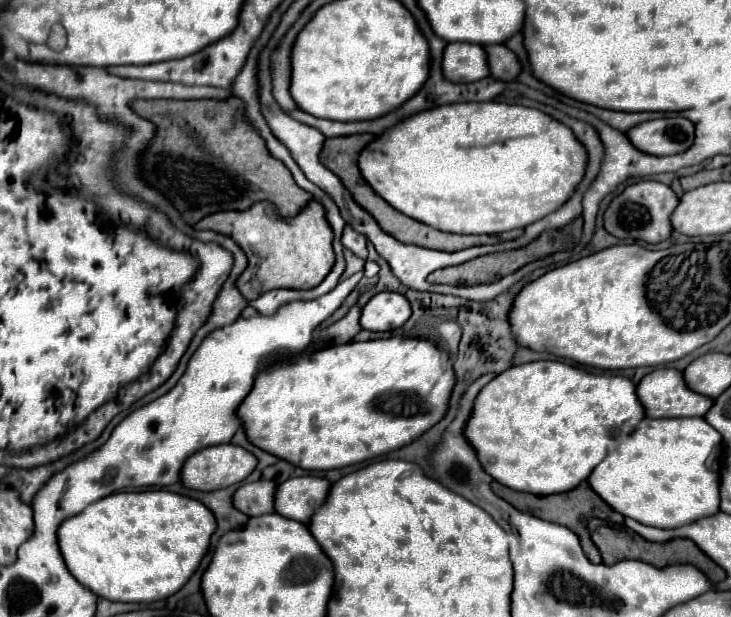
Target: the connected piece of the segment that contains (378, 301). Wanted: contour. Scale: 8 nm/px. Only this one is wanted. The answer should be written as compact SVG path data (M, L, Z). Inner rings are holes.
M380 292L364 306L360 324L364 330L384 332L400 328L410 316L412 308L406 296L396 292Z

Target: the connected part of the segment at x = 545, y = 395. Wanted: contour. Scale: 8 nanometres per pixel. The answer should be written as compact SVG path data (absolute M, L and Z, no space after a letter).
M540 360L540 362L530 362L530 364L520 364L520 366L512 366L510 370L498 374L492 382L488 382L482 392L478 394L476 402L474 402L474 412L466 424L466 438L470 440L470 444L474 446L478 460L482 462L484 470L490 472L490 476L494 480L498 480L500 484L512 488L512 490L520 490L520 492L530 492L530 494L538 494L538 496L548 496L548 494L562 494L562 492L570 492L574 488L578 488L578 484L582 484L584 480L588 480L590 472L606 458L606 454L618 446L626 436L630 436L630 432L634 432L634 428L640 424L640 420L646 416L638 396L636 396L636 384L626 378L626 376L618 376L618 374L592 374L586 370L580 370L576 366L568 366L564 362L558 360Z

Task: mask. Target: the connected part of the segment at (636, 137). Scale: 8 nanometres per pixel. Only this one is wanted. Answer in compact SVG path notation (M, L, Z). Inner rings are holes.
M658 118L634 126L626 136L646 154L668 156L690 148L694 142L694 124L686 118Z

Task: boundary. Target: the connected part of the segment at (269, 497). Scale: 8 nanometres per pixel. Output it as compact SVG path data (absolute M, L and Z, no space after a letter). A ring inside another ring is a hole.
M258 480L252 484L244 484L234 494L234 506L248 516L272 514L276 512L274 510L276 486L278 484L272 480Z

